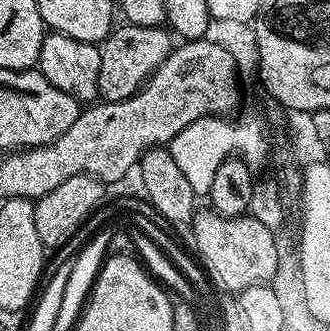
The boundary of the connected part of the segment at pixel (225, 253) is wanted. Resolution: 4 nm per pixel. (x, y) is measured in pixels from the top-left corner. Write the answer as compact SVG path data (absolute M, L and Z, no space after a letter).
M205 207L194 213L191 232L193 232L193 241L197 244L195 253L204 270L204 276L209 281L213 280L219 288L226 289L230 295L242 293L252 285L264 285L274 280L272 277L276 275L277 268L281 265L281 257L277 254L277 241L273 238L274 230L264 225L258 217L252 215L224 217L214 212L212 208Z

